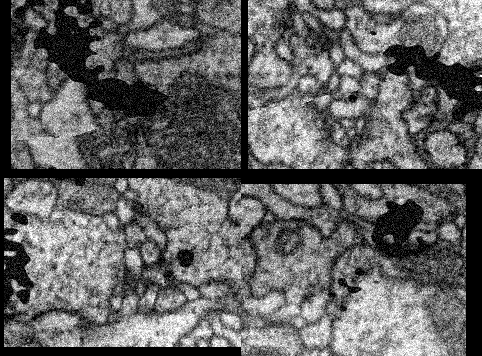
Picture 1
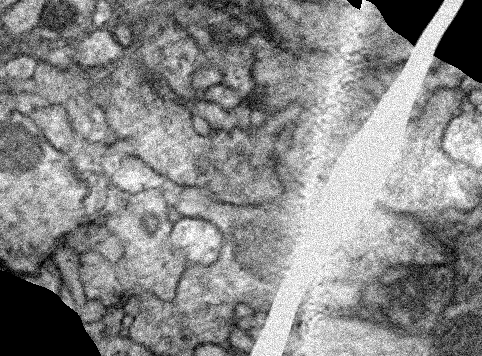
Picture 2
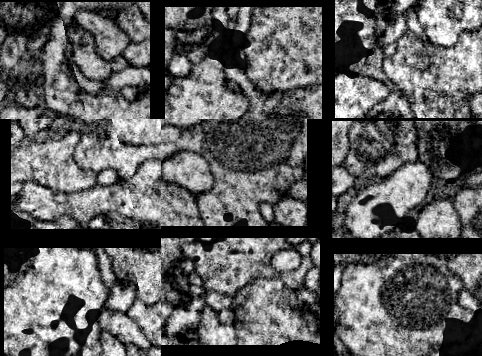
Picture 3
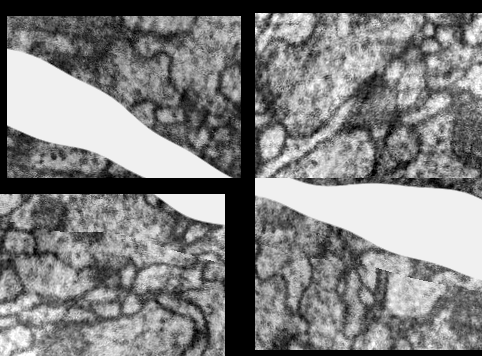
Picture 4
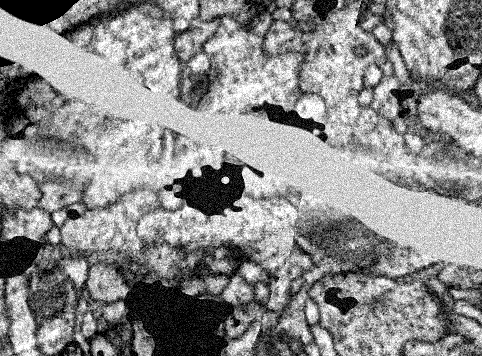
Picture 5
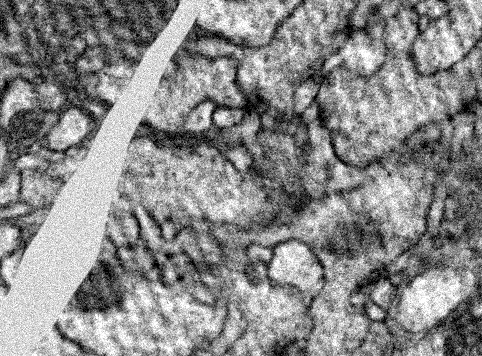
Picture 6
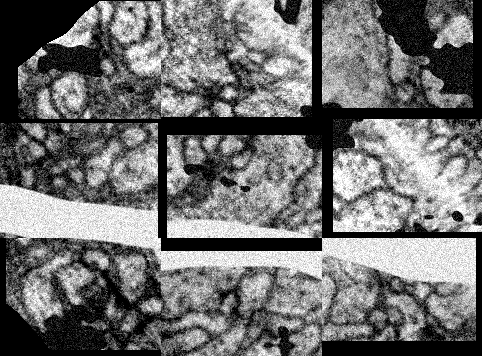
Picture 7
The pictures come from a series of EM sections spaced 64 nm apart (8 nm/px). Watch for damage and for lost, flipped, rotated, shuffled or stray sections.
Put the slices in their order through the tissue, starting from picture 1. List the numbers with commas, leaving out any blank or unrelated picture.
1, 5, 3, 2, 7, 6, 4

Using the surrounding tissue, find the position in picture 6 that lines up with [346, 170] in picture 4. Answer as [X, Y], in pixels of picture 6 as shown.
[397, 219]

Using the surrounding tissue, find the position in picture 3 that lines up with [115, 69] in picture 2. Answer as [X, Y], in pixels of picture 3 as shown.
[59, 120]

